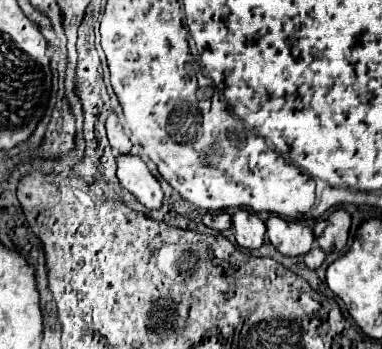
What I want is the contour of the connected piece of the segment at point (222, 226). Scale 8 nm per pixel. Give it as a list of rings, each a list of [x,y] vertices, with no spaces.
[[[213,212],[213,214],[205,214],[203,216],[203,224],[211,230],[217,230],[217,232],[225,232],[231,228],[231,216],[227,212]]]

